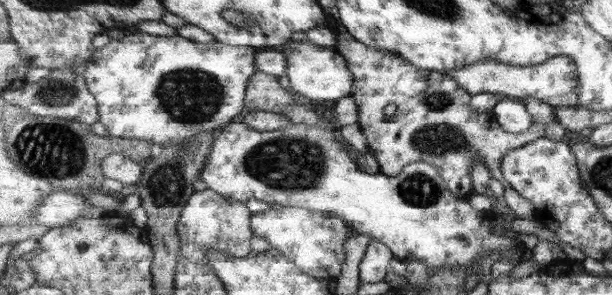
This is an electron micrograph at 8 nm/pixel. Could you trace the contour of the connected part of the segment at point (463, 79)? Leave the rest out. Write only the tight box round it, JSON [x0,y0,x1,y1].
[446,56,581,107]

